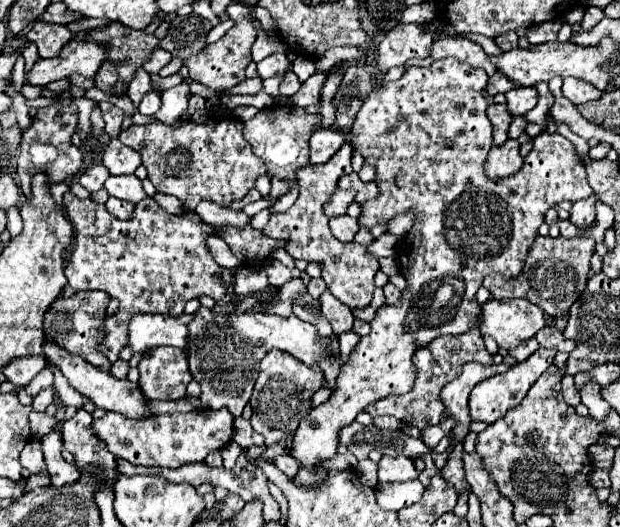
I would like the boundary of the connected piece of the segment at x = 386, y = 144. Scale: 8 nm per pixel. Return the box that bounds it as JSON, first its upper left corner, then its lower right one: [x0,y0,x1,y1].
[290,58,592,488]

